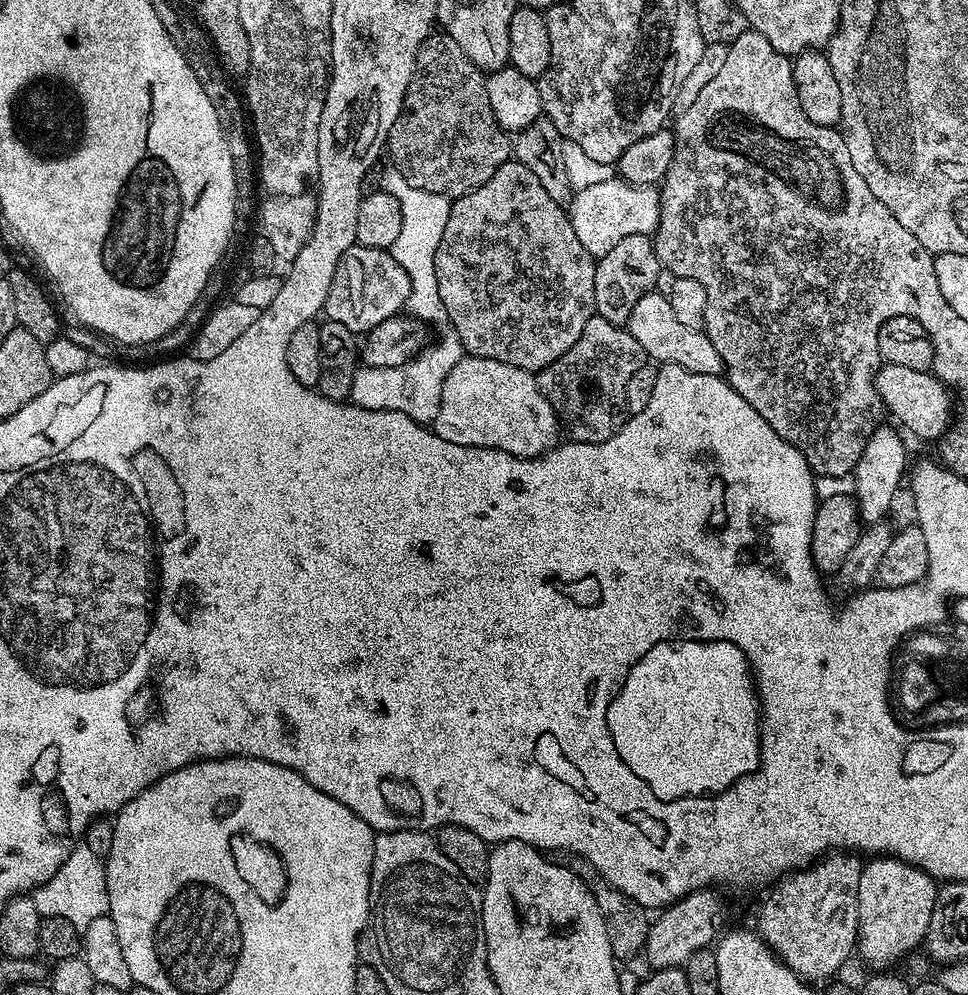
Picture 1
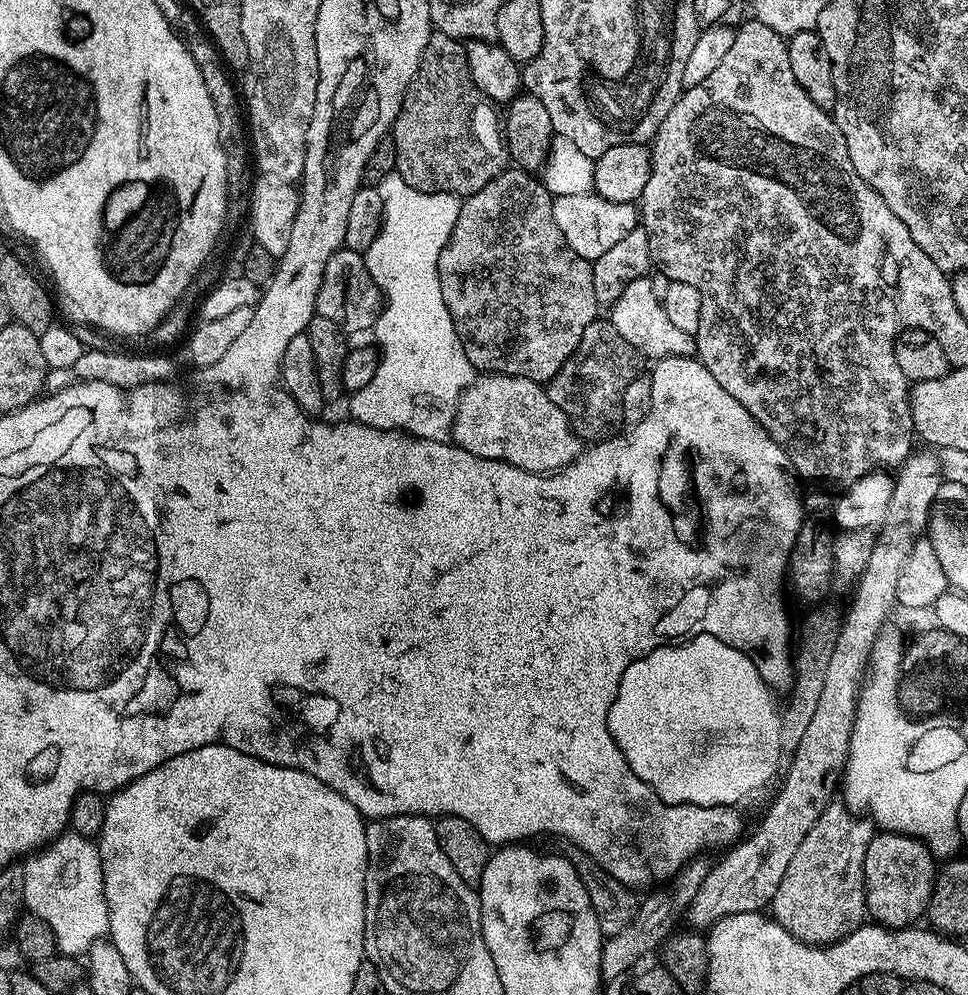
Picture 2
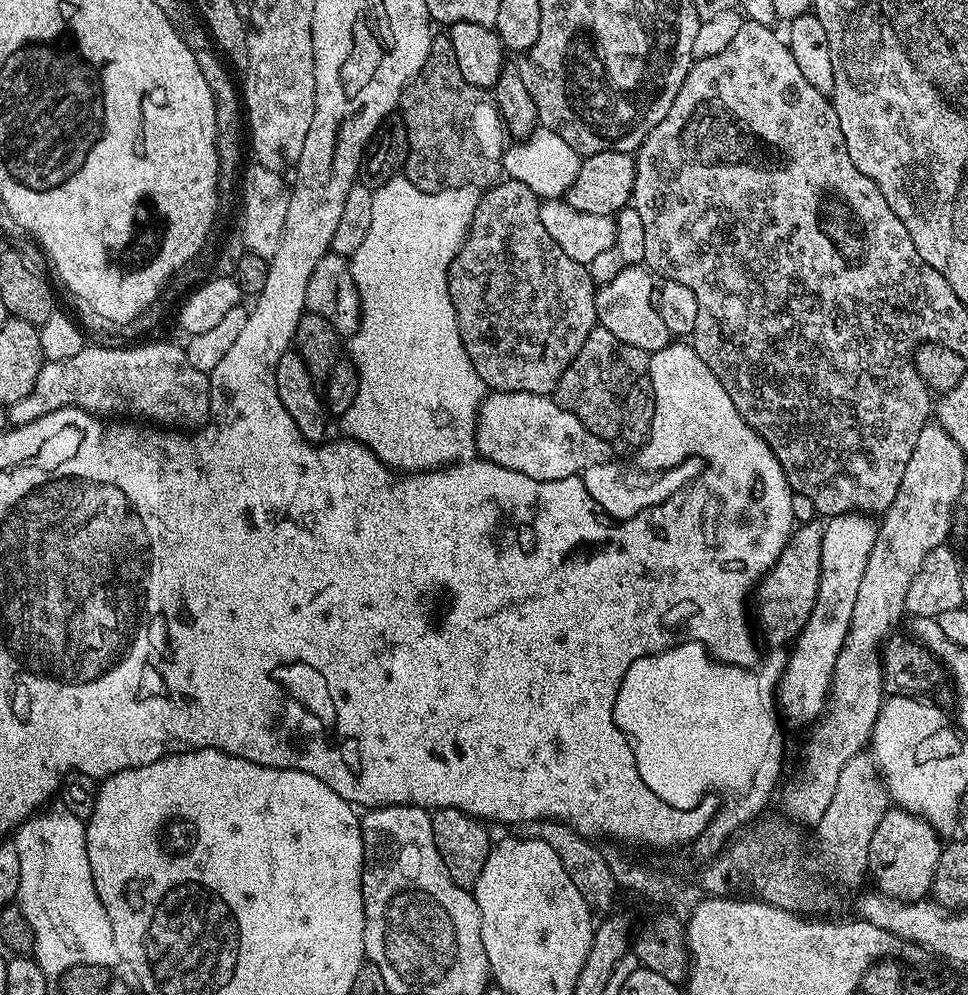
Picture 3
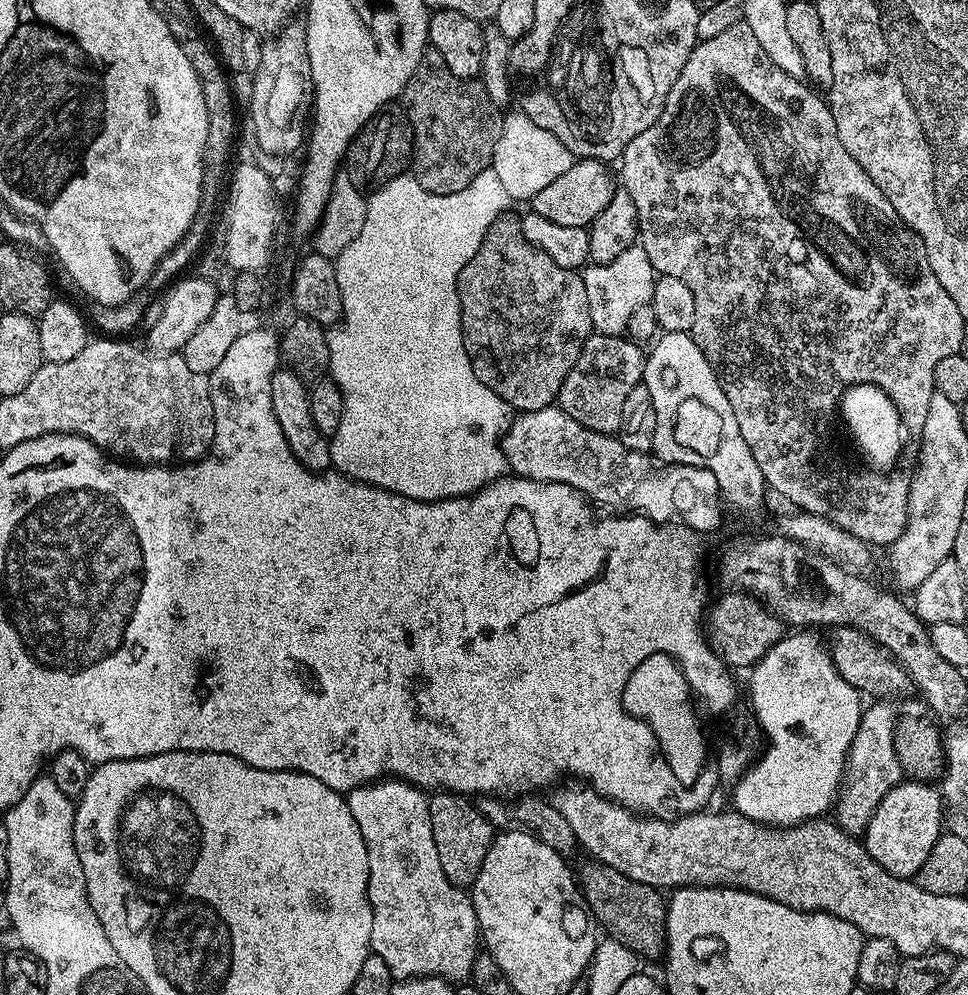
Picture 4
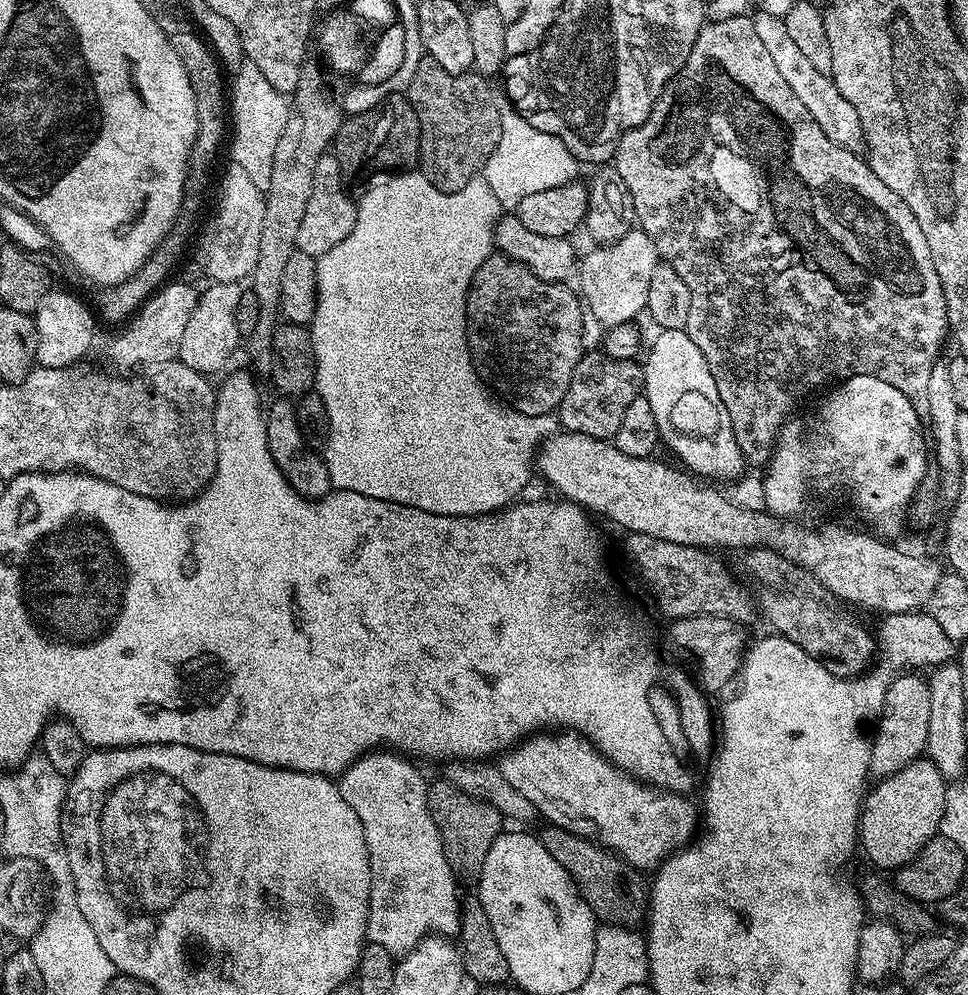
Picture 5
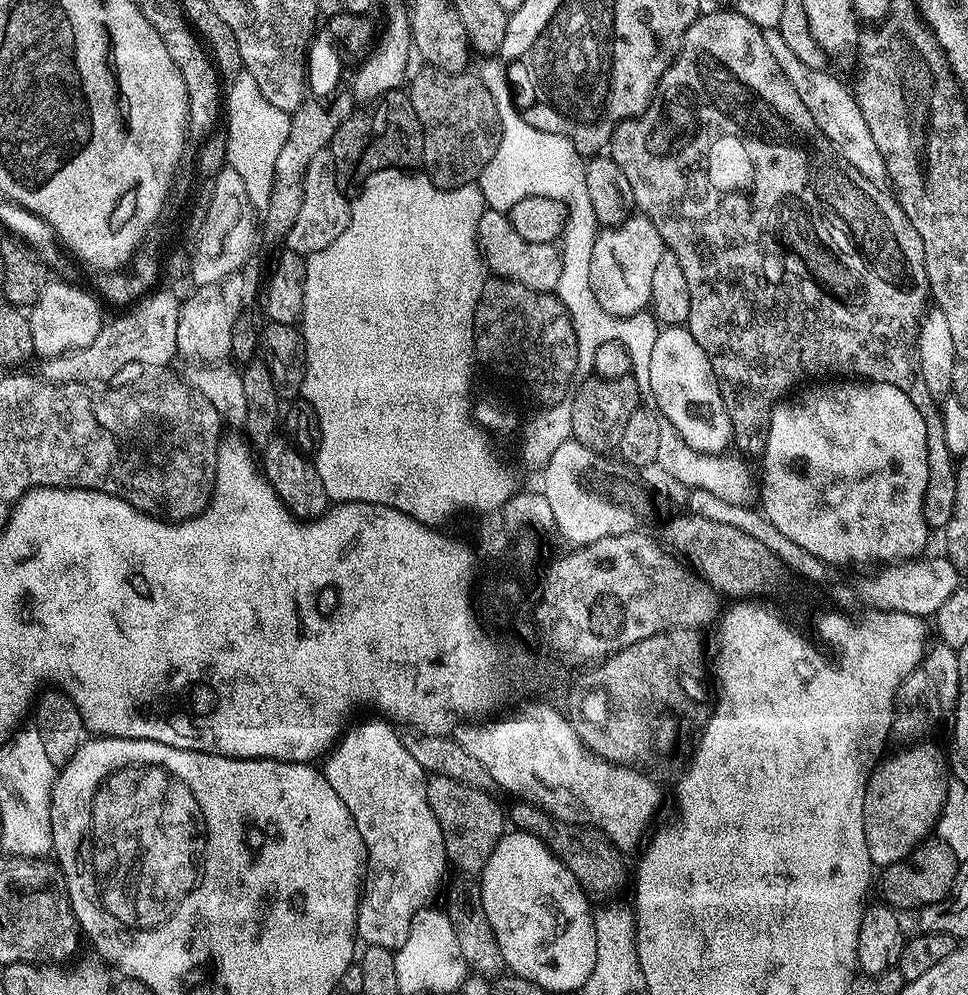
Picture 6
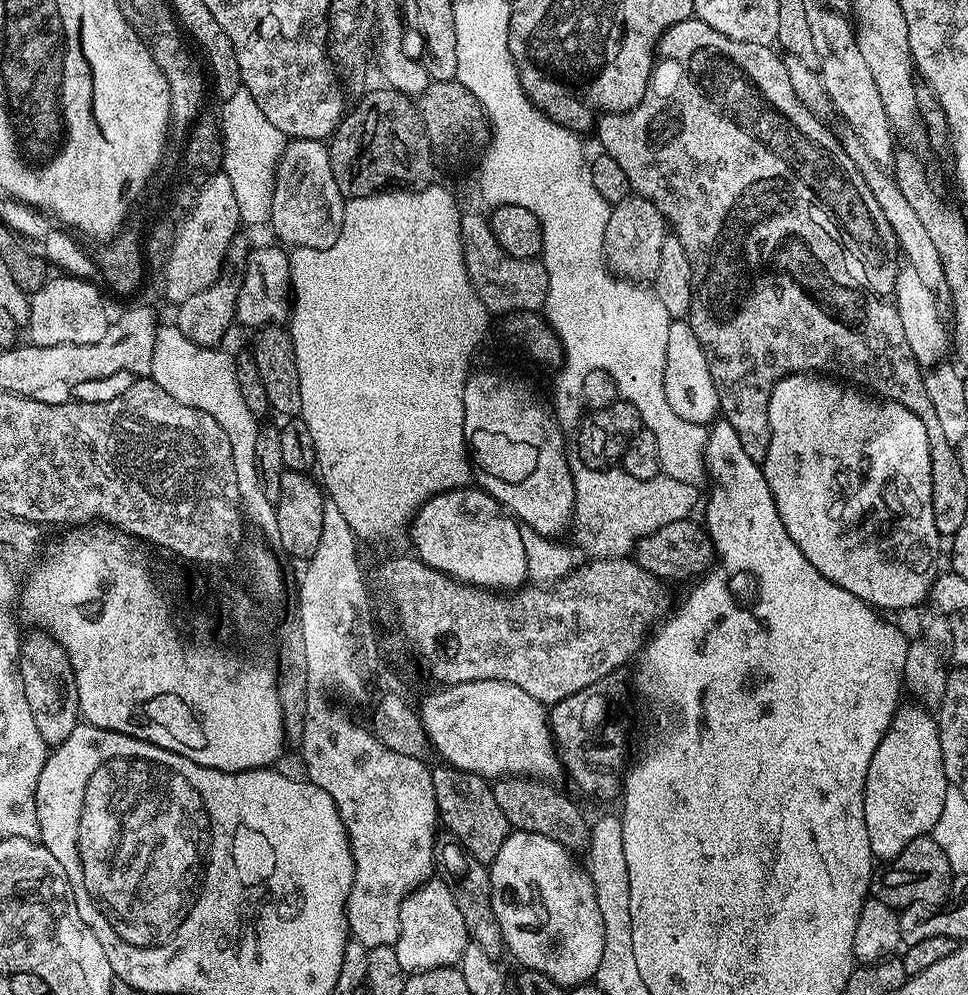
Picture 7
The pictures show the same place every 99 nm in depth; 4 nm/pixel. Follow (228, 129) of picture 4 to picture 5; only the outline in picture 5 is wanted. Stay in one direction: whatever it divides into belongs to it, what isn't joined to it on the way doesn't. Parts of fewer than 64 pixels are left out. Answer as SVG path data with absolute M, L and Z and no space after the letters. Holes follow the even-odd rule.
M196 56L190 60L190 68L186 68L190 78L190 86L194 90L194 106L198 110L200 119L200 136L194 141L192 153L188 155L188 178L184 182L184 200L180 204L180 212L172 224L172 230L165 236L164 241L152 252L150 258L130 279L121 284L110 284L99 289L94 303L94 312L101 321L108 324L123 325L132 319L147 300L151 300L165 284L169 283L171 273L177 271L173 263L181 252L188 252L192 243L192 235L196 232L196 219L200 216L200 207L204 204L204 191L212 180L212 167L216 164L216 155L220 147L225 147L226 132L230 120L226 115L226 79L219 60L213 56ZM190 243L190 244L188 244ZM104 319L104 320L103 320Z

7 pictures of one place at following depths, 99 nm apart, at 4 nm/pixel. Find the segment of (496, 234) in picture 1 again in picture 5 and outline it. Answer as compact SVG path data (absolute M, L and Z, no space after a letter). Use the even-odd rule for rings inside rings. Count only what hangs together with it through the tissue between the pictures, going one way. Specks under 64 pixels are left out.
M493 254L489 256L486 262L482 262L482 266L474 274L472 285L468 291L468 301L466 302L468 349L472 351L472 364L475 366L477 374L480 376L481 381L487 382L490 385L493 393L501 392L505 396L503 399L511 407L515 408L517 412L533 418L555 413L559 409L562 398L566 398L566 390L570 390L570 378L574 378L574 370L578 366L578 362L584 357L586 351L586 345L584 345L584 316L586 320L586 308L582 303L581 297L573 289L572 293L567 288L568 286L564 282L538 278L526 265L520 264L516 260L511 260L509 256Z

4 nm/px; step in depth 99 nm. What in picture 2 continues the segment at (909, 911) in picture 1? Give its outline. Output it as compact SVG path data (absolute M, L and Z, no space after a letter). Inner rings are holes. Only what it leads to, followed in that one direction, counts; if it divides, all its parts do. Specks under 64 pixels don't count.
M877 831L873 835L870 846L866 846L866 862L864 863L864 893L868 916L875 923L884 925L885 928L899 930L915 925L916 920L925 915L928 903L932 897L932 889L936 887L937 861L933 854L921 840L913 836L903 836L900 832Z

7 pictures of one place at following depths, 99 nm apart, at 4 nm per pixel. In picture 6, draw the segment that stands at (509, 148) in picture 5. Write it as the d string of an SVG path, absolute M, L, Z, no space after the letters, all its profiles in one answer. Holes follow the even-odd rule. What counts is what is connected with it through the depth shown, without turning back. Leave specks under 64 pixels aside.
M484 58L478 69L480 81L490 90L494 106L498 106L500 115L500 141L498 150L482 170L478 181L484 203L489 208L507 210L513 208L522 198L544 196L554 200L566 209L560 265L562 274L558 278L555 295L572 315L572 325L581 349L592 354L600 344L620 340L619 347L629 356L631 375L637 385L646 386L650 382L650 353L654 350L658 321L651 311L637 312L634 316L617 318L602 310L598 298L592 293L590 282L590 254L594 251L594 242L598 225L594 206L590 206L590 194L586 194L586 163L572 143L558 134L546 134L534 130L530 122L520 117L516 102L508 83L505 65L496 58Z

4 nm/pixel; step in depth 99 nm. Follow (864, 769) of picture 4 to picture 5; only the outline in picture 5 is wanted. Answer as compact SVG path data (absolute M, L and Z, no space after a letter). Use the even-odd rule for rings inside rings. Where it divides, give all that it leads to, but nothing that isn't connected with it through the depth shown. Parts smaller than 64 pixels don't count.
M900 674L889 683L884 711L874 728L870 773L873 777L892 776L907 764L921 759L926 749L926 733L930 730L930 690L920 674Z

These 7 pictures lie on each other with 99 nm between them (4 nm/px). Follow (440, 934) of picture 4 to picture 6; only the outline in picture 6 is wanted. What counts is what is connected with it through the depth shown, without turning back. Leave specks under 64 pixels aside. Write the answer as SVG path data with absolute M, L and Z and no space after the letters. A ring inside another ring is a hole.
M379 719L364 720L352 729L349 727L327 753L328 761L322 764L322 771L326 782L334 786L334 794L346 802L364 843L366 871L356 915L356 935L365 945L395 950L402 946L402 942L406 942L406 934L410 934L410 922L418 909L429 907L435 901L432 899L441 895L448 855L438 818L434 818L434 810L430 810L430 802L426 798L428 781L424 768L418 766L410 750L406 750L401 733L395 732L387 719Z

